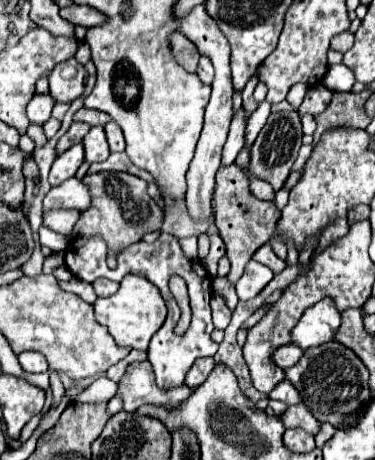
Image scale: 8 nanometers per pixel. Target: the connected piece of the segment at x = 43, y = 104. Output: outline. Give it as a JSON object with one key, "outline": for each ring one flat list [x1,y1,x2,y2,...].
{"outline":[[34,94,34,98,28,104,28,118,34,124,44,124,50,118,54,100,50,98,50,94]]}

